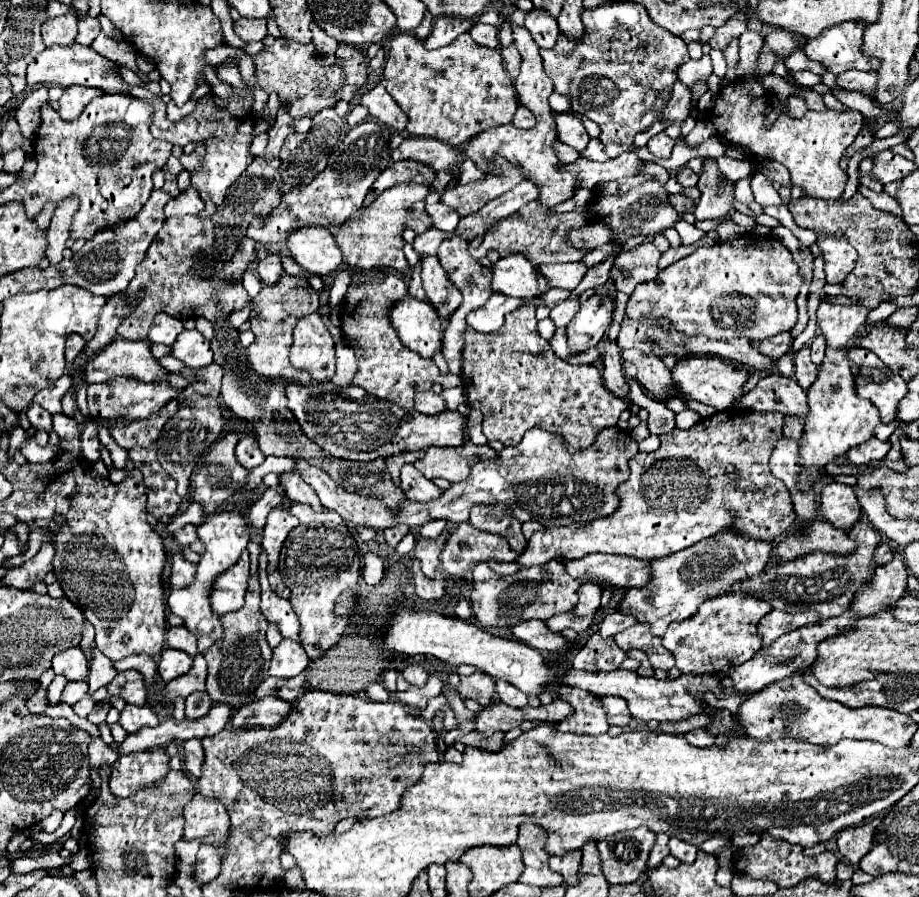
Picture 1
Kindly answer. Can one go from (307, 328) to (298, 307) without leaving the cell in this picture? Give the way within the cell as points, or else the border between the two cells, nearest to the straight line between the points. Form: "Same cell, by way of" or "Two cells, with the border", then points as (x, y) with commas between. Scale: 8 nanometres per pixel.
Two cells, with the border (312, 381), (310, 374), (306, 373), (306, 370), (298, 369), (291, 364), (290, 349), (294, 342), (293, 334), (298, 321), (306, 315), (318, 313)

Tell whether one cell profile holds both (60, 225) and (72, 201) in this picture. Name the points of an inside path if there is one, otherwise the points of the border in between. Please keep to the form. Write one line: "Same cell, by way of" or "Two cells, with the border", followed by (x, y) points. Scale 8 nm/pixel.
Same cell, by way of (64, 213)

